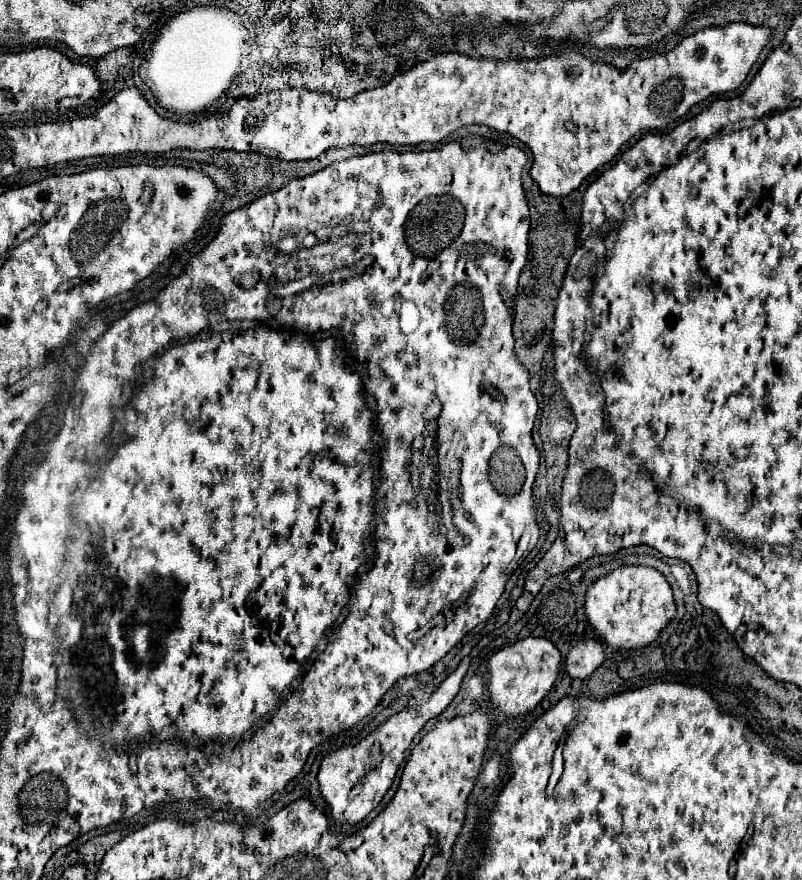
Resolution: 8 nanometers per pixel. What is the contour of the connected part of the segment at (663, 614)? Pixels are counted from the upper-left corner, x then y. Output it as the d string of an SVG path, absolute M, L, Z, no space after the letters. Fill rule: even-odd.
M619 566L587 588L585 616L605 644L627 650L653 642L665 624L675 616L671 586L665 576L647 566Z

